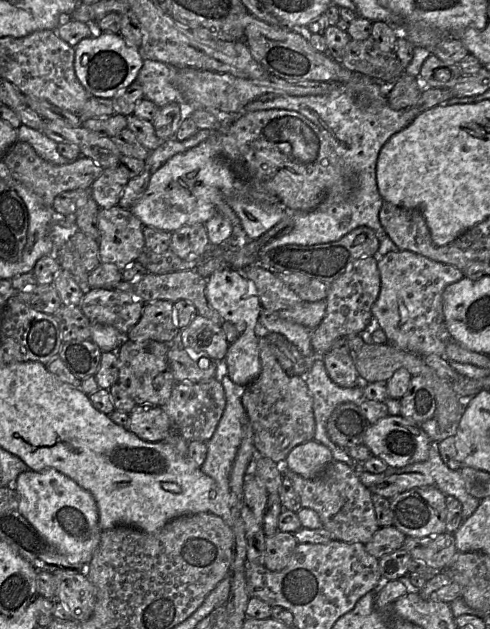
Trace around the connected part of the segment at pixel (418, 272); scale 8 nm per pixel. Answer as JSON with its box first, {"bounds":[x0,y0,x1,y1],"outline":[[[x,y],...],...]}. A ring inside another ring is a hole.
{"bounds":[372,250,464,356],"outline":[[[408,250],[388,252],[378,260],[380,273],[380,293],[372,306],[373,326],[378,326],[386,334],[387,342],[396,348],[419,356],[435,354],[444,356],[444,351],[452,337],[447,329],[443,313],[443,292],[445,288],[464,278],[457,267],[428,259]]]}

